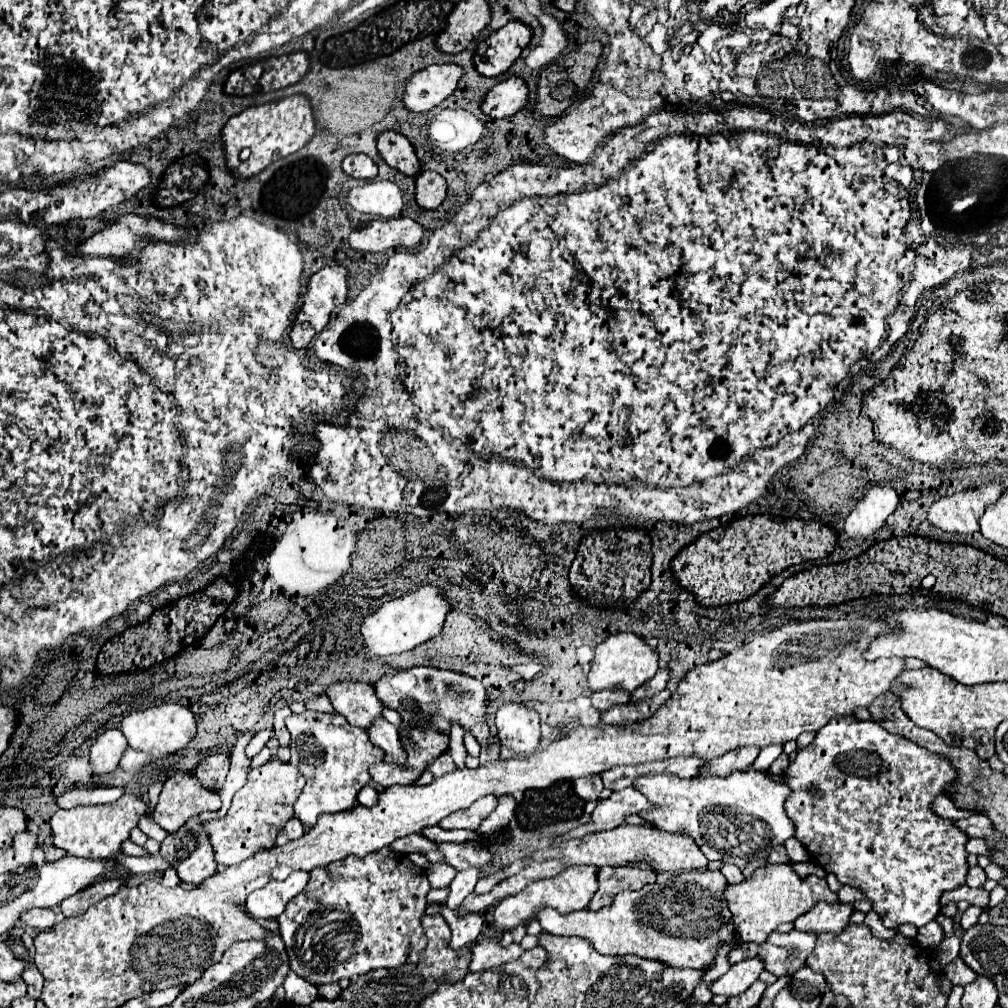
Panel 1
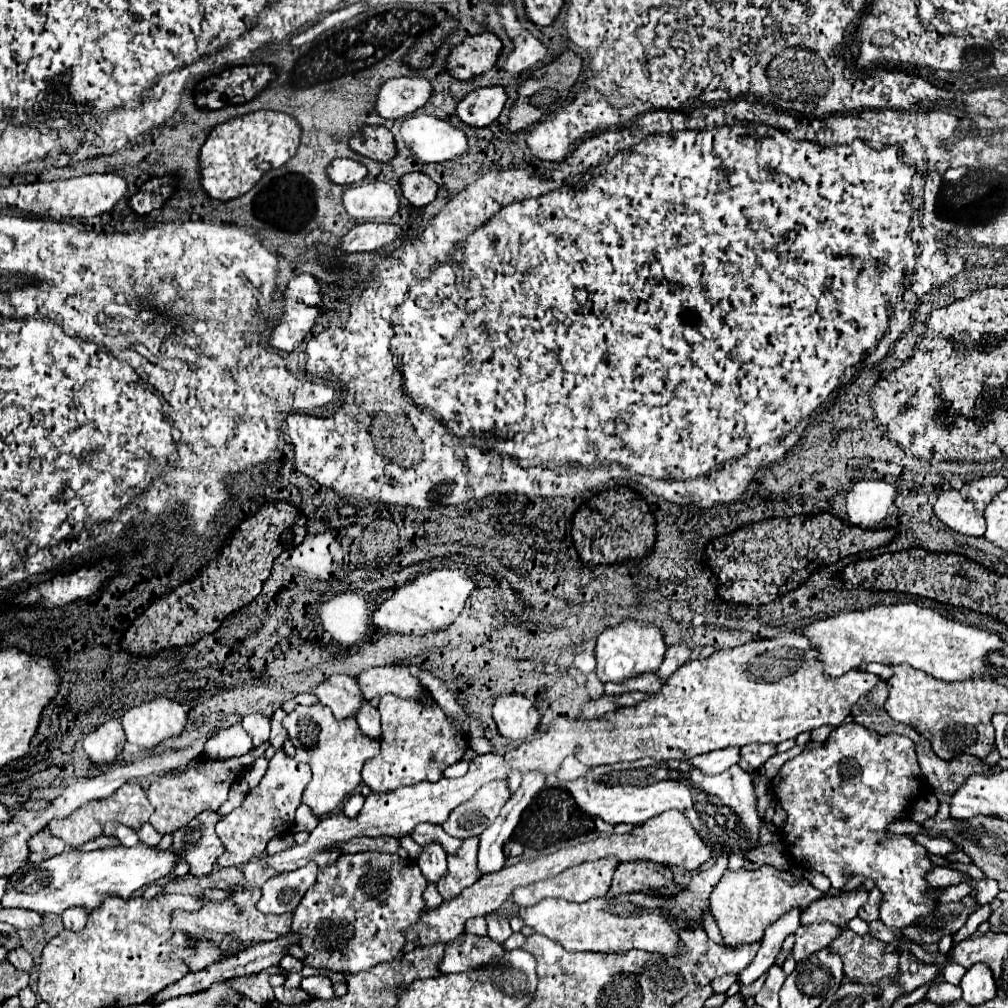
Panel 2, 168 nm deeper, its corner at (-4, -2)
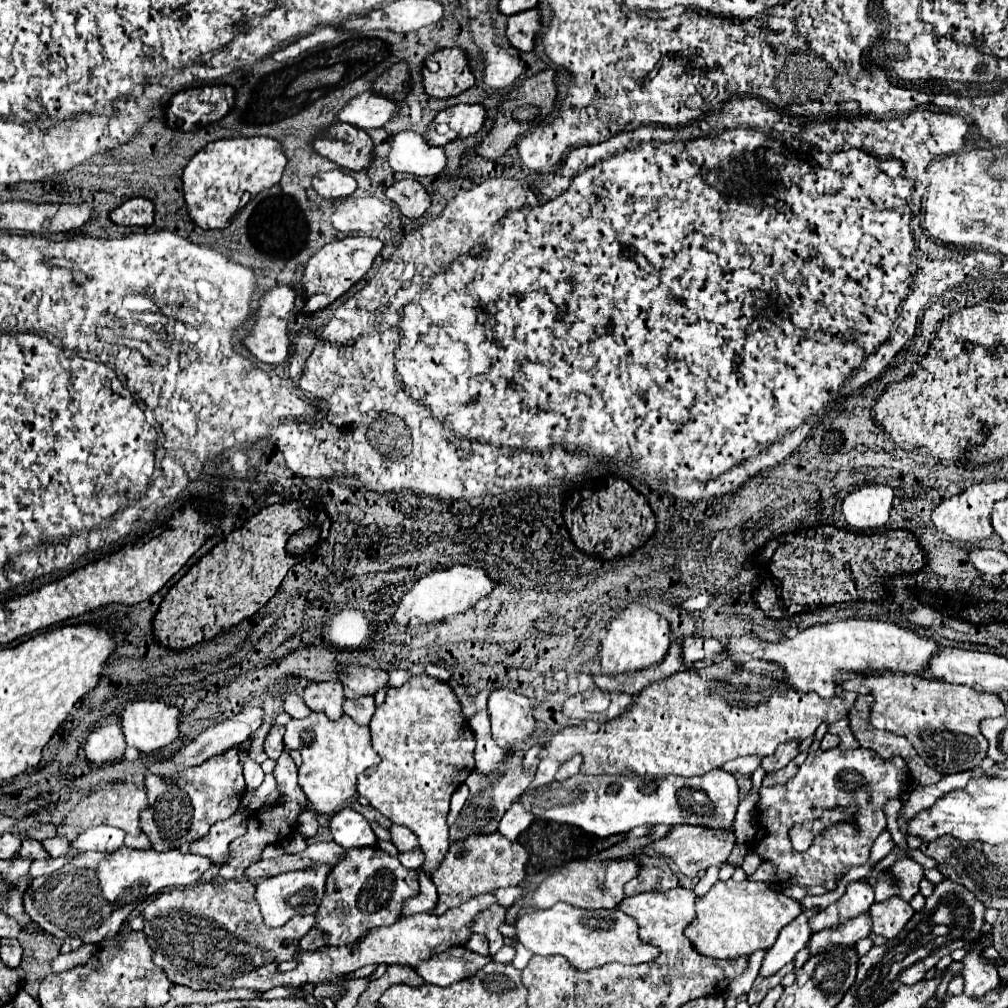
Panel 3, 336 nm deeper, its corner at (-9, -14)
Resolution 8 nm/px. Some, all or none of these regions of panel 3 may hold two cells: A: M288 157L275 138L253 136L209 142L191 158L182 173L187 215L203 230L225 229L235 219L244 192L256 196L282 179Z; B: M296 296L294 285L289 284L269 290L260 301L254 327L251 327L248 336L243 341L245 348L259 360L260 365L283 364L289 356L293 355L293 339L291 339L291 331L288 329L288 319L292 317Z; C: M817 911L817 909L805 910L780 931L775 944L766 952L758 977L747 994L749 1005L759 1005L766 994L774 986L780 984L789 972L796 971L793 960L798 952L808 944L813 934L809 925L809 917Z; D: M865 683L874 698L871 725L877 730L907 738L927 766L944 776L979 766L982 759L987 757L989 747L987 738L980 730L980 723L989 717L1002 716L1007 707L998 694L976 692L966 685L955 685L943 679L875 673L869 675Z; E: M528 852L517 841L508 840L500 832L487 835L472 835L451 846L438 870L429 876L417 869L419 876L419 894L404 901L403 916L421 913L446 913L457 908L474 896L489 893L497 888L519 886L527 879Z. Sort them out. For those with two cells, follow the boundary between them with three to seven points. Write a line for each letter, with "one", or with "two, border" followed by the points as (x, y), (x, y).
A: one
B: one
C: two, border (792, 963), (785, 963), (767, 977), (758, 977)
D: one
E: two, border (430, 876), (437, 892), (437, 903), (434, 906), (433, 912)

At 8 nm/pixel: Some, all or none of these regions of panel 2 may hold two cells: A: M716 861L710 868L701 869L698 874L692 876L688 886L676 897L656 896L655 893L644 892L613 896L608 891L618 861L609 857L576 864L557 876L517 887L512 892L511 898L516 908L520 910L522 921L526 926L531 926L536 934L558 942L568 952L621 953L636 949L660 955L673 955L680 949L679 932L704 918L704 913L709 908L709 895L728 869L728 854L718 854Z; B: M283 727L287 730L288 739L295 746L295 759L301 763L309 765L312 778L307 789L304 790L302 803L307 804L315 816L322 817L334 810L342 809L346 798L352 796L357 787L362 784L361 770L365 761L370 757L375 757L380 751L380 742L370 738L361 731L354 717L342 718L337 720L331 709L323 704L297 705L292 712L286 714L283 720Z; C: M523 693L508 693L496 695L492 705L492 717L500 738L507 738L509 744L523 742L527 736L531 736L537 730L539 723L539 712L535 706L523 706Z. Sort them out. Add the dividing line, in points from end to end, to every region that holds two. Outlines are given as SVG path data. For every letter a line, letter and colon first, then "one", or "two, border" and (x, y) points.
A: two, border (608, 893), (581, 902), (569, 901), (563, 897), (548, 896), (520, 910)
B: one
C: one

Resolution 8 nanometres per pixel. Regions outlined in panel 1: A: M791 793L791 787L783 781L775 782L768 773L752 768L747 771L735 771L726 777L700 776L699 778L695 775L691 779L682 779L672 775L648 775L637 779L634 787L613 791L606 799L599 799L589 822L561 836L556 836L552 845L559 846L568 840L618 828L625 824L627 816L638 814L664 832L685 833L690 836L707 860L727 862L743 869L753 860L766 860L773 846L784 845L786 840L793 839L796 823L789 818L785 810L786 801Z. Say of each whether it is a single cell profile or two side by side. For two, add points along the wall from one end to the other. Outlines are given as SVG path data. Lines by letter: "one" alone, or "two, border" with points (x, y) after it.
A: two, border (633, 787), (638, 789), (652, 805), (650, 810), (639, 814)

